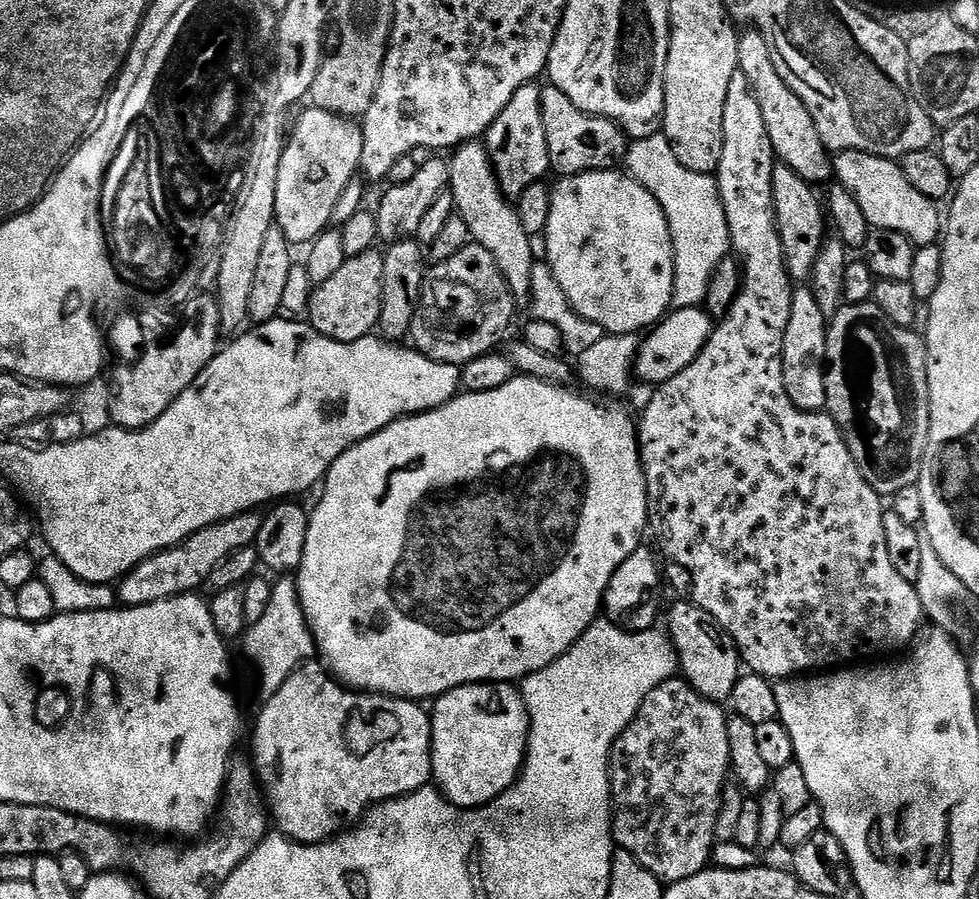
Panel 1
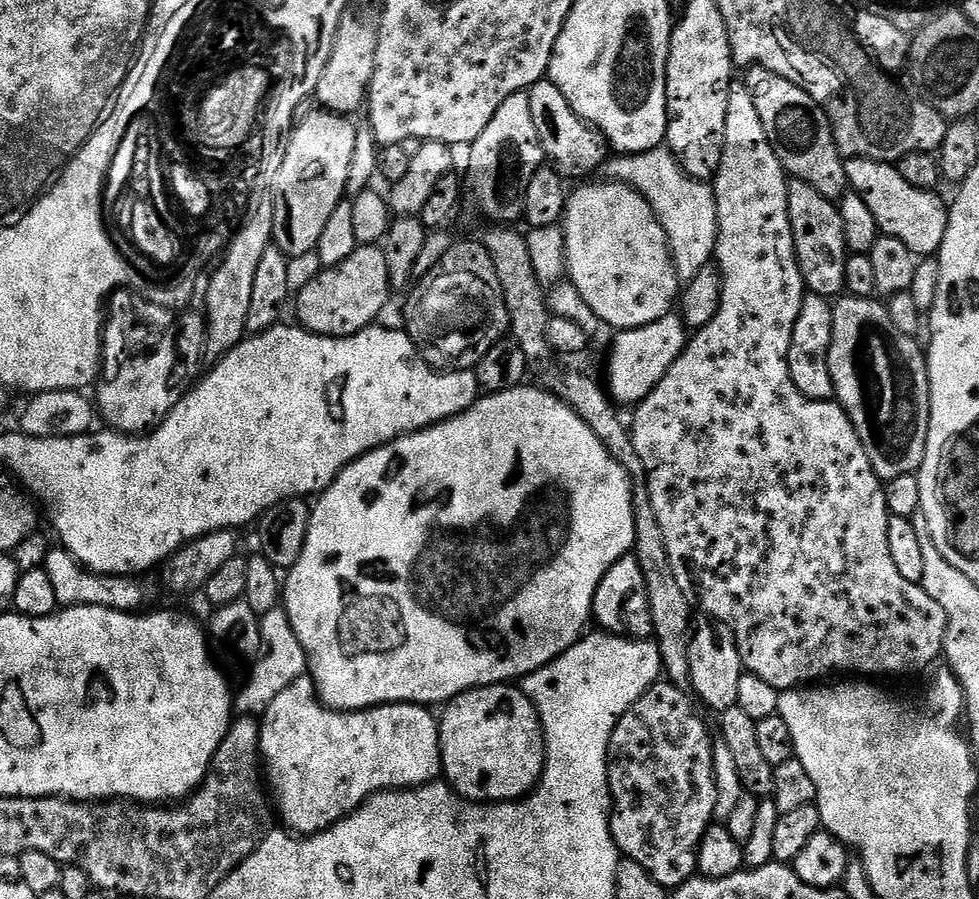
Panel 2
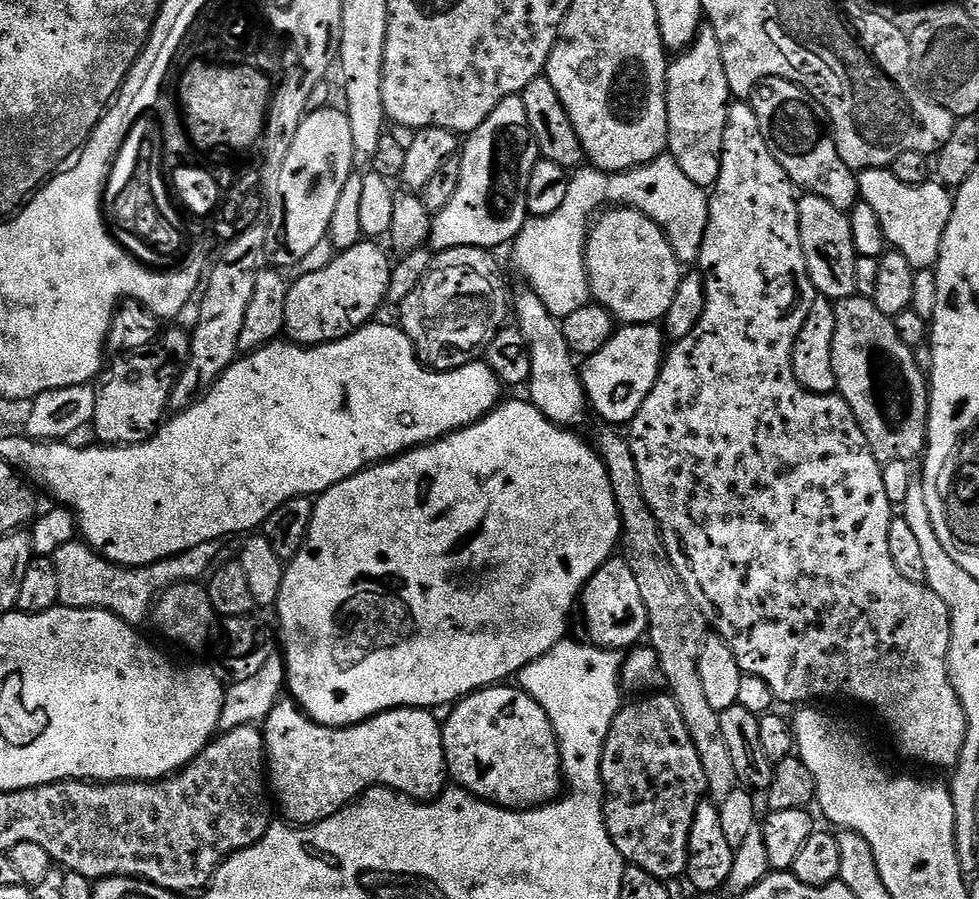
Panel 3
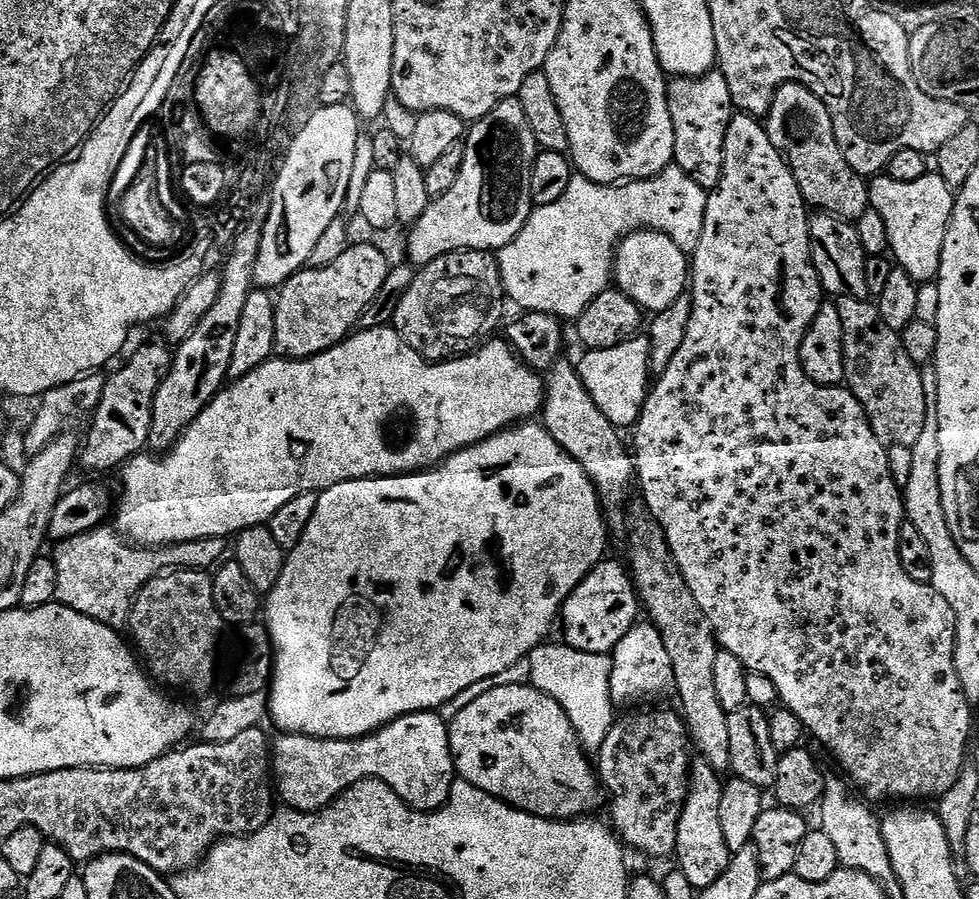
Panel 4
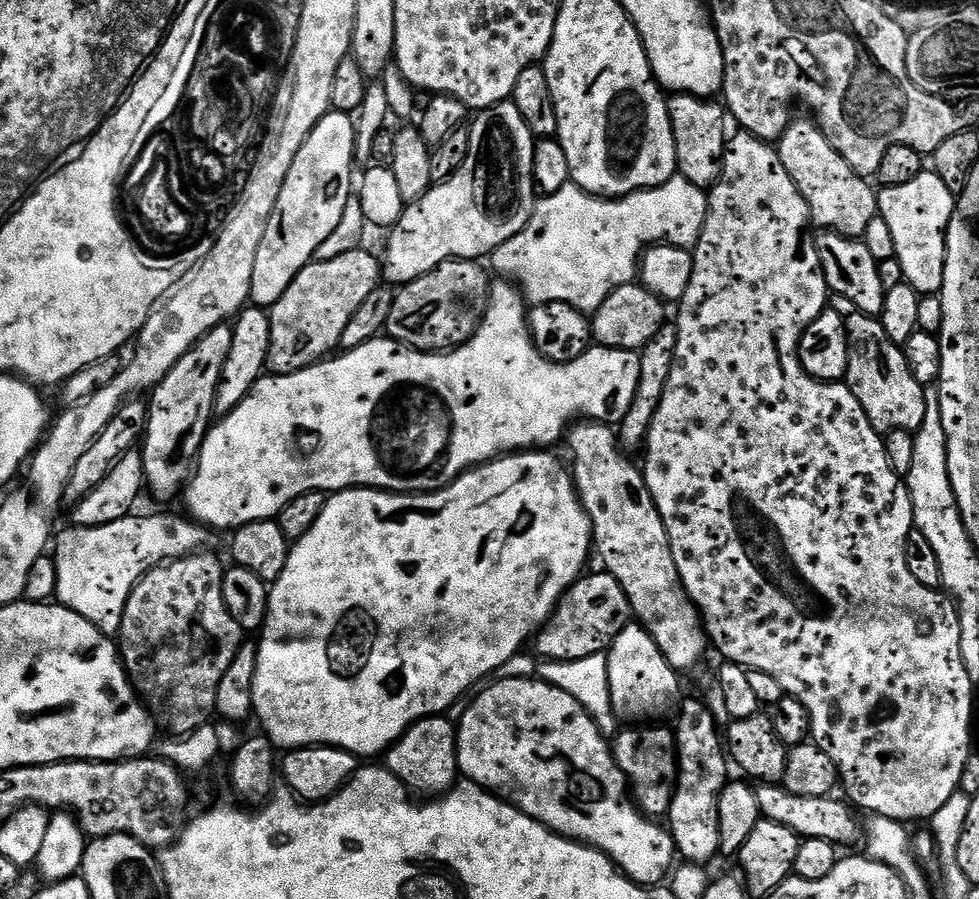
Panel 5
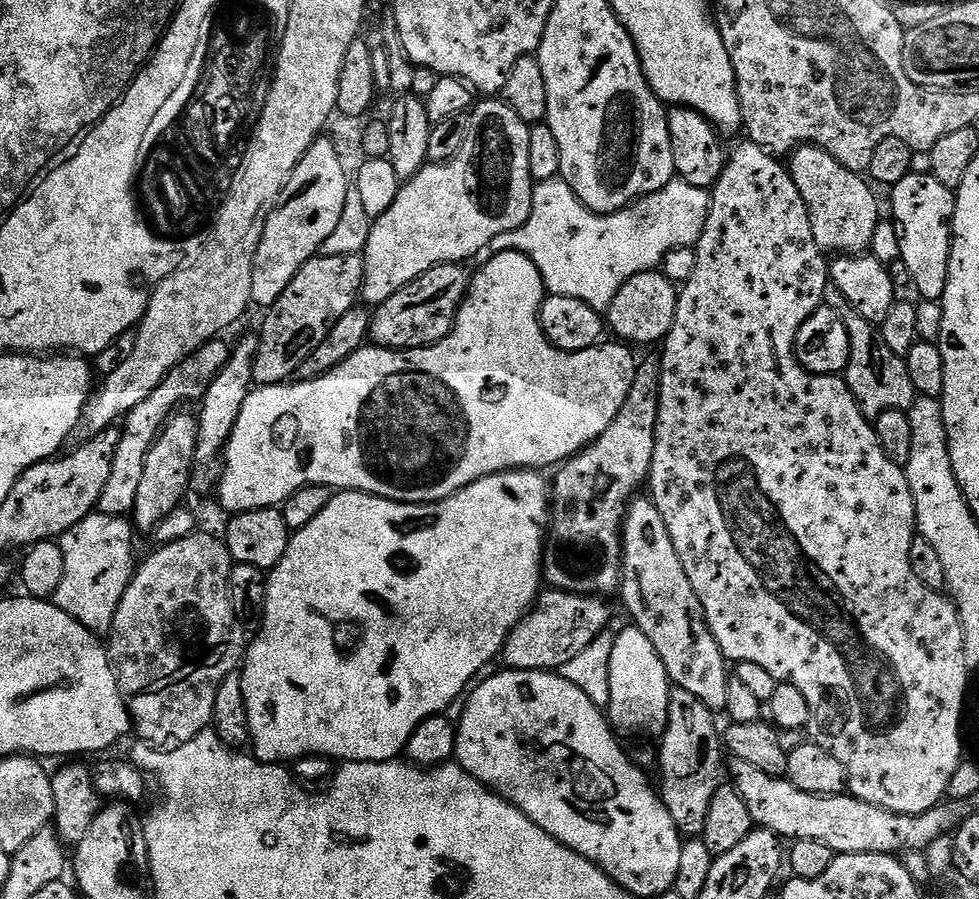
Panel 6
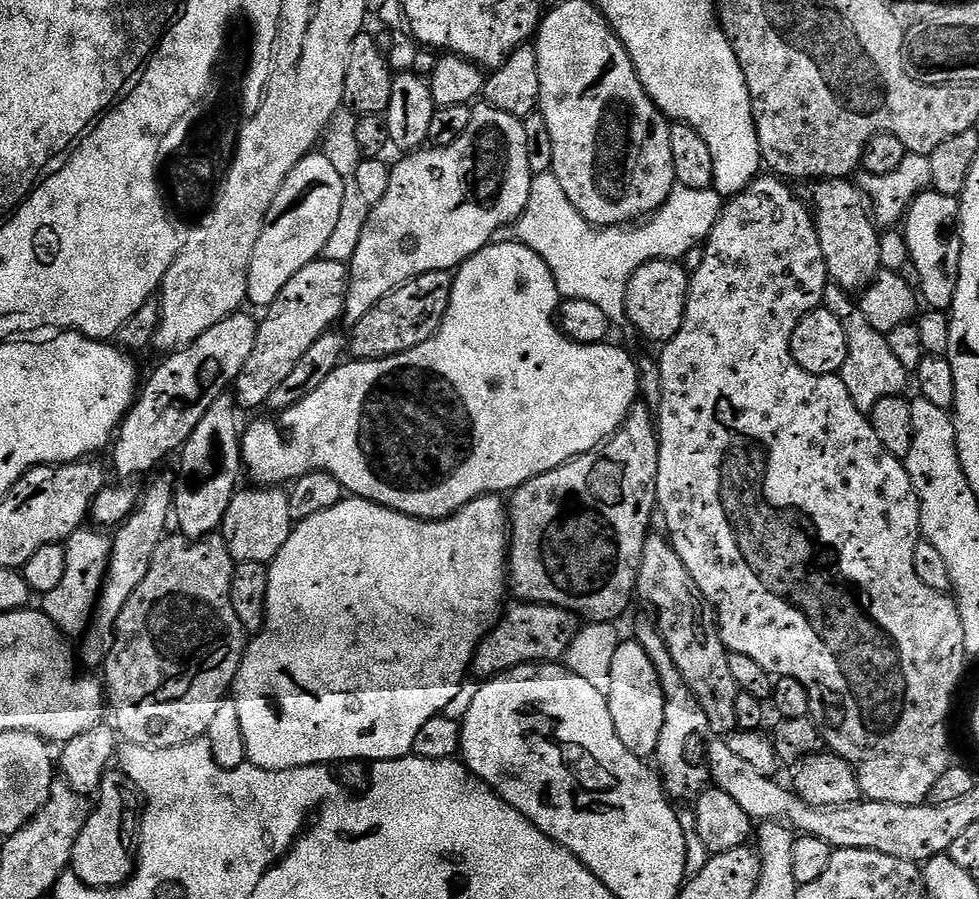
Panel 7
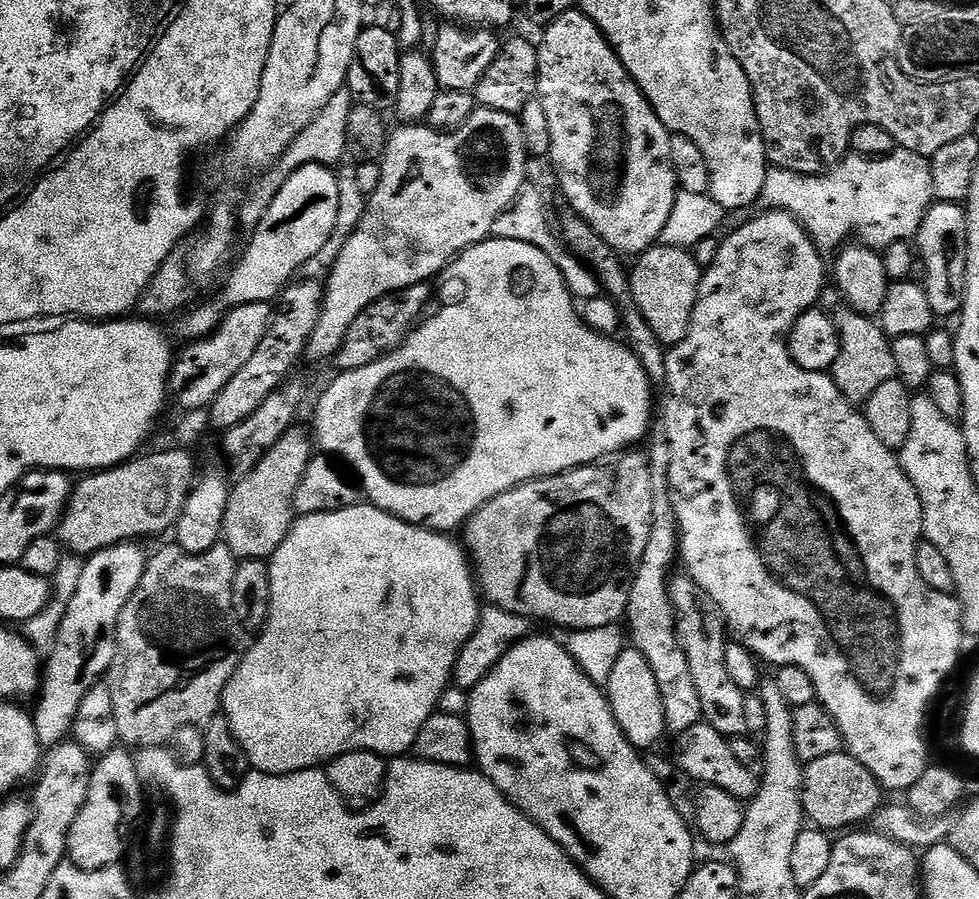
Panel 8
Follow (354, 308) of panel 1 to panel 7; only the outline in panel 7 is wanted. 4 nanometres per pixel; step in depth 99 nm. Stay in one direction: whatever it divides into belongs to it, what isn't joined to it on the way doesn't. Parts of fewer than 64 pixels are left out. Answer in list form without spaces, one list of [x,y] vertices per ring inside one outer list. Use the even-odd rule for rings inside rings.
[[[326,259],[310,262],[310,266],[302,266],[286,286],[282,286],[282,294],[274,298],[274,302],[263,313],[256,330],[256,341],[254,350],[250,353],[250,359],[246,361],[246,366],[242,366],[242,374],[238,374],[234,385],[234,395],[236,403],[241,409],[244,408],[264,408],[268,403],[270,394],[274,394],[283,380],[287,378],[294,366],[298,366],[302,354],[322,338],[324,332],[333,327],[335,320],[339,321],[344,315],[344,296],[348,292],[348,264],[342,262],[330,262]]]

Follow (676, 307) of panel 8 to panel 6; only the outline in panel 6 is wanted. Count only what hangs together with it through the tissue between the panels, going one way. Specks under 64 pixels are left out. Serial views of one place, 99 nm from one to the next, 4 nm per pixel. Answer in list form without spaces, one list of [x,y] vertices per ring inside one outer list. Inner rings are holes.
[[[653,270],[634,274],[634,278],[627,280],[622,290],[614,294],[608,307],[606,324],[611,335],[613,332],[616,335],[613,337],[632,346],[637,346],[636,344],[659,345],[664,337],[670,334],[670,326],[674,326],[677,295],[677,285],[673,284],[663,271]]]

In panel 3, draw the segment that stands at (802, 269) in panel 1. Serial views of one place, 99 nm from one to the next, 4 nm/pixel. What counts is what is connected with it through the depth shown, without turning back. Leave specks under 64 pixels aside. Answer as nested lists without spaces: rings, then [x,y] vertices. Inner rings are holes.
[[[801,195],[798,206],[798,226],[802,238],[802,254],[806,254],[806,266],[810,282],[817,293],[833,302],[857,295],[855,286],[856,247],[850,230],[848,213],[838,210],[826,198]]]

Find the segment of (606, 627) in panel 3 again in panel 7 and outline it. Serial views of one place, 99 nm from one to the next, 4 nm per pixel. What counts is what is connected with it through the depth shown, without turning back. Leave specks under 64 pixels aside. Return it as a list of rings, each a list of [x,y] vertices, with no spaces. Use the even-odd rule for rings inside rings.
[[[523,602],[510,604],[501,611],[496,623],[476,647],[470,672],[473,677],[477,676],[477,681],[490,680],[494,676],[500,676],[503,672],[510,672],[524,664],[563,661],[570,642],[574,642],[578,631],[578,620],[573,613],[549,604]]]

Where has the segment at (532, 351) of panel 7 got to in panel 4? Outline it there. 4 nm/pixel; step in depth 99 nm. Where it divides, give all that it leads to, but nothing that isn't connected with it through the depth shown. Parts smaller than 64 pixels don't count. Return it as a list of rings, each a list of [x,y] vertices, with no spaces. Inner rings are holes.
[[[395,327],[365,328],[334,345],[330,351],[312,356],[308,360],[270,359],[258,366],[258,370],[235,381],[231,385],[233,388],[221,388],[220,393],[204,407],[202,414],[194,418],[194,422],[172,451],[141,454],[123,465],[124,493],[118,496],[118,503],[114,508],[114,527],[123,539],[141,548],[166,548],[169,544],[194,542],[215,536],[232,538],[248,528],[267,525],[269,518],[278,514],[278,510],[282,510],[282,506],[286,506],[290,498],[298,498],[298,494],[303,492],[316,492],[347,480],[367,480],[374,476],[407,476],[410,472],[423,472],[443,464],[455,452],[487,440],[509,426],[531,421],[535,417],[532,415],[535,412],[537,415],[543,409],[545,381],[533,369],[521,363],[503,339],[495,340],[485,343],[475,354],[443,362],[429,362],[396,333]],[[637,334],[631,340],[622,342],[613,348],[597,352],[588,350],[583,354],[585,356],[578,360],[578,371],[586,390],[590,390],[594,402],[598,402],[598,410],[602,410],[602,414],[606,414],[606,418],[610,418],[610,422],[617,428],[631,429],[644,409],[644,399],[648,397],[650,391],[650,342],[647,335]]]

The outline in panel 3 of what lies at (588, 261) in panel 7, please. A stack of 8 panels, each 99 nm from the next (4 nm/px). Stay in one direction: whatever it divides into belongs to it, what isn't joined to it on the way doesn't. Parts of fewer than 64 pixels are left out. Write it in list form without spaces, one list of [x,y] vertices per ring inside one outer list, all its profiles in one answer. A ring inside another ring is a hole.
[[[667,154],[628,172],[604,172],[601,168],[581,166],[571,173],[570,190],[566,190],[562,206],[558,206],[554,214],[533,216],[527,220],[511,245],[516,268],[520,271],[519,279],[545,302],[587,301],[590,289],[584,245],[588,242],[590,221],[609,206],[636,208],[644,212],[668,235],[681,265],[695,265],[700,258],[708,225],[709,199],[709,193],[690,182],[690,178],[682,174],[678,162]]]

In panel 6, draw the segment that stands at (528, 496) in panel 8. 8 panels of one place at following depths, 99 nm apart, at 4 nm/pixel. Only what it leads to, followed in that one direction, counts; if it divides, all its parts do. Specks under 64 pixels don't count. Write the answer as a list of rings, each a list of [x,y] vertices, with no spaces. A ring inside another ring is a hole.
[[[641,359],[636,365],[634,382],[630,382],[630,394],[618,418],[583,452],[559,465],[556,481],[550,484],[550,527],[543,545],[542,580],[549,589],[573,592],[579,596],[599,596],[608,598],[620,586],[622,557],[622,521],[636,492],[645,487],[654,456],[654,438],[660,405],[660,366],[655,359]]]

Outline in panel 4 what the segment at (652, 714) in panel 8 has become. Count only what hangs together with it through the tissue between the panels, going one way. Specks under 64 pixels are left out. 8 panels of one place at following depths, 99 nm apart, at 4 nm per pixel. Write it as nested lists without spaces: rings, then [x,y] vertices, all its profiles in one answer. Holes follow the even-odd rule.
[[[637,622],[626,634],[626,638],[618,642],[618,646],[610,654],[610,659],[610,694],[617,709],[636,710],[641,706],[655,705],[652,703],[663,696],[673,695],[676,686],[674,666],[670,666],[670,654],[666,654],[662,636],[651,622]]]

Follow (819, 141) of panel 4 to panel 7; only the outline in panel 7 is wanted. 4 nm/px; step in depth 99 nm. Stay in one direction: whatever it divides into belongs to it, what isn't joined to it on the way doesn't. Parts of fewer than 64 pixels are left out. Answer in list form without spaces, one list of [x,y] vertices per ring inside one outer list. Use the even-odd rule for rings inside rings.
[[[851,179],[821,180],[813,188],[816,189],[812,192],[810,204],[814,209],[816,233],[822,246],[828,279],[843,292],[859,294],[882,271],[878,258],[881,233],[874,223],[869,201],[864,191]]]

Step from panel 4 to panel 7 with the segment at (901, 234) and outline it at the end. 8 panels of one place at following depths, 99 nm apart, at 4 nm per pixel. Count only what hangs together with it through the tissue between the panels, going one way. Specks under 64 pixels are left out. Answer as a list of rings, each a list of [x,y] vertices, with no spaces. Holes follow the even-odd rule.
[[[925,190],[912,201],[908,215],[902,221],[902,231],[908,243],[910,259],[918,266],[921,284],[918,289],[929,309],[948,310],[958,290],[960,269],[960,201],[957,197]]]

